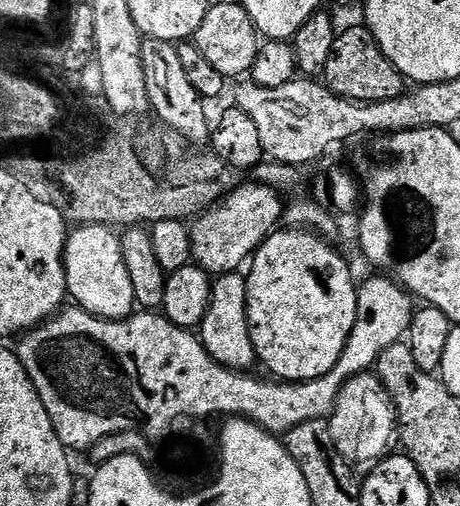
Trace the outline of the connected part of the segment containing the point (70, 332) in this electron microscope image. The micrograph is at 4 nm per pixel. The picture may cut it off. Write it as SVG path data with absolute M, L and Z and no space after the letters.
M385 275L373 276L358 285L356 323L336 367L332 367L328 375L311 381L261 381L253 377L253 372L224 367L208 355L191 330L182 329L158 311L138 311L122 321L109 321L92 315L87 309L66 307L21 334L16 352L40 395L40 403L44 403L44 411L48 411L48 419L52 419L52 427L56 427L56 435L70 451L88 451L100 439L120 431L136 429L148 437L162 430L169 419L179 413L218 413L218 410L251 413L262 429L284 435L292 427L300 427L300 423L329 418L344 383L373 370L383 351L407 336L410 320L416 312L411 294Z

